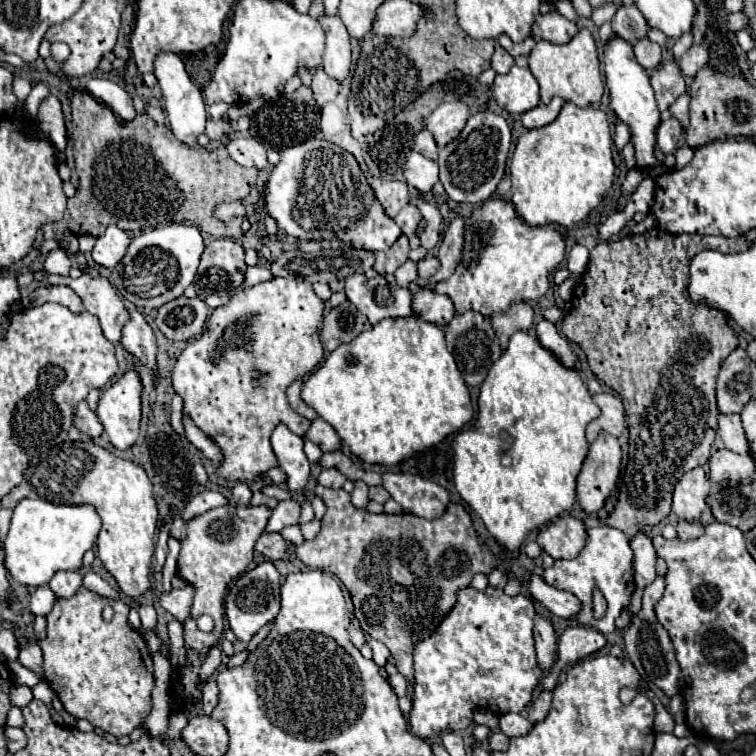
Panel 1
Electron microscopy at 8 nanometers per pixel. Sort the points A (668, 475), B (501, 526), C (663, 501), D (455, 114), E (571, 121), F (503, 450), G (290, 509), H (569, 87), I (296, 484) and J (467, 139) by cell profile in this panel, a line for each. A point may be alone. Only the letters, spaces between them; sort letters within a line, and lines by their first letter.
A C
B F
D
E
G
H
I
J

